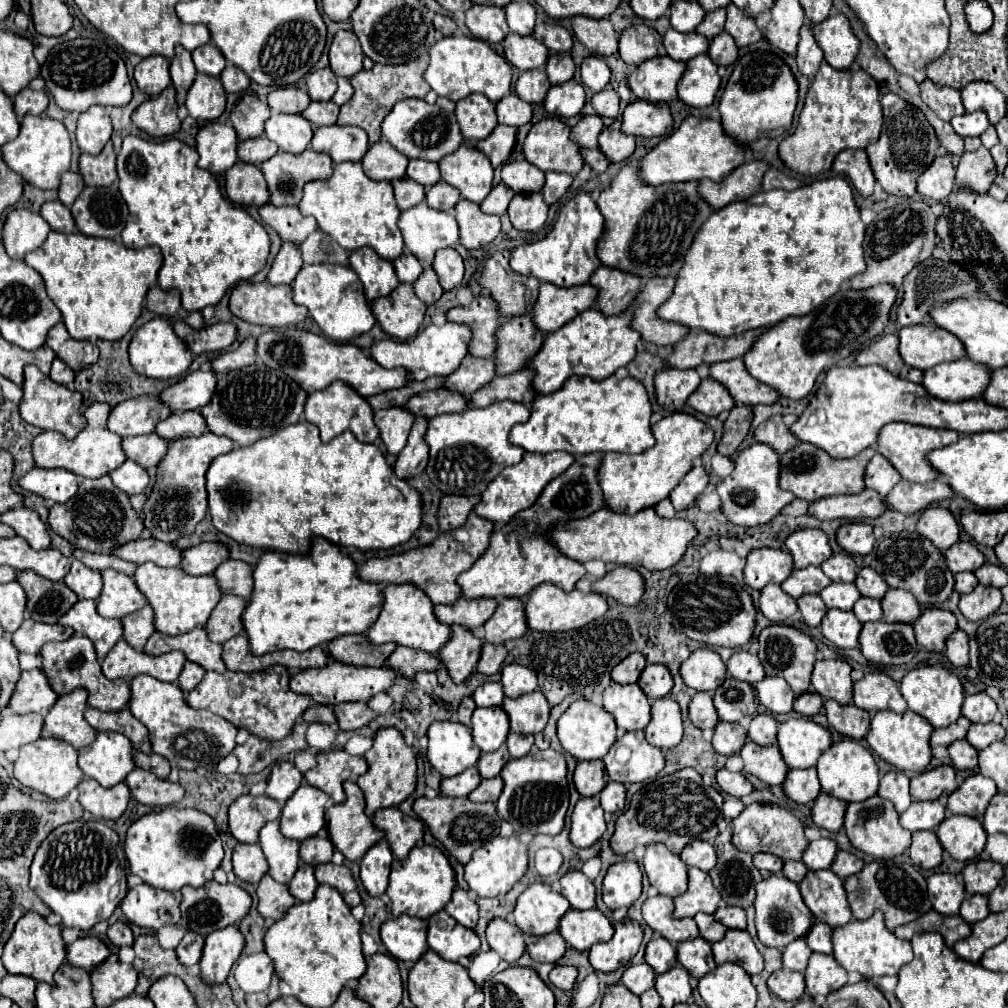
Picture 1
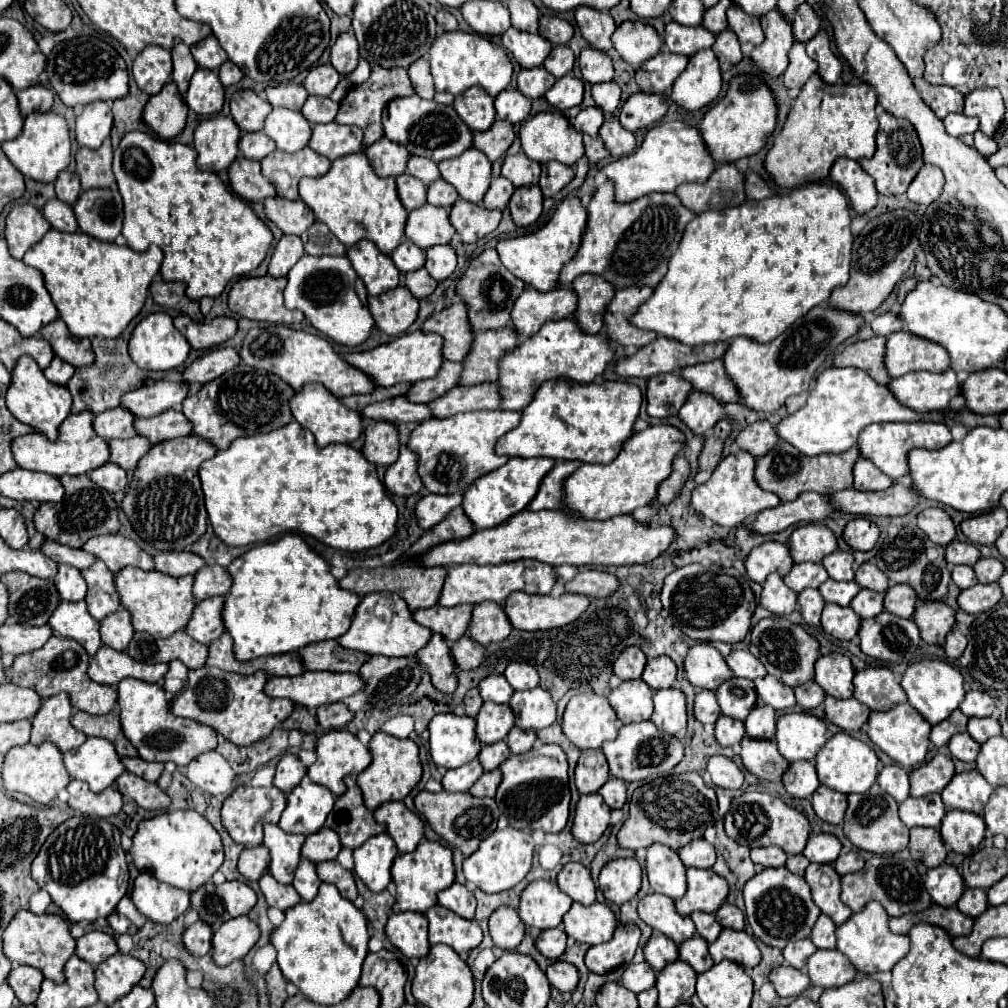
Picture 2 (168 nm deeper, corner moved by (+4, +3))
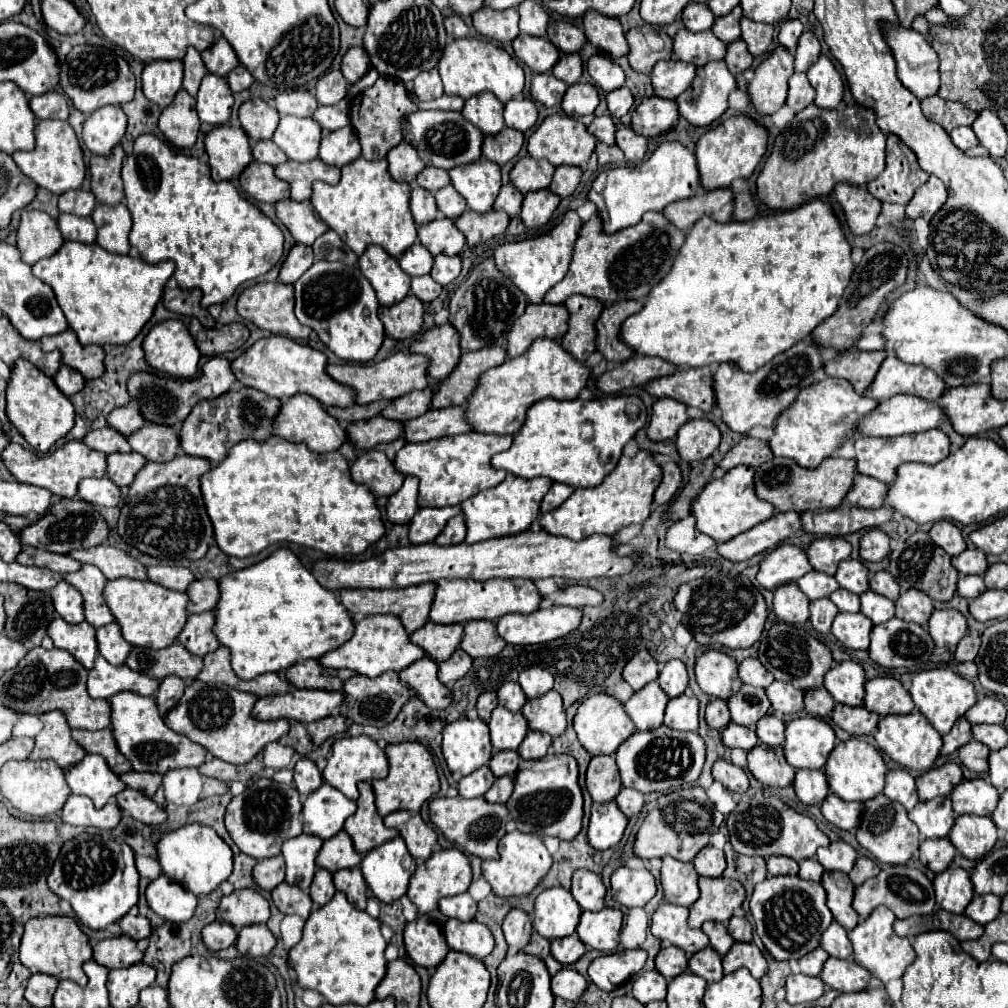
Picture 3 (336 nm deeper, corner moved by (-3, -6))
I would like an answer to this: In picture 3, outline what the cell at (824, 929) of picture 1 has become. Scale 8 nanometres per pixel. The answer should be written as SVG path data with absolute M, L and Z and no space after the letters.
M831 922L831 926L823 932L821 948L835 958L849 958L853 954L851 942L847 938L847 930L839 922Z

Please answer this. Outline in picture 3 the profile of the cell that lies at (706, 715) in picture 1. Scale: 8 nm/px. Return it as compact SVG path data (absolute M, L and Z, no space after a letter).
M711 700L707 704L707 710L705 710L705 720L709 724L709 728L715 728L715 730L723 730L731 718L729 718L729 708L727 708L727 702L725 700Z

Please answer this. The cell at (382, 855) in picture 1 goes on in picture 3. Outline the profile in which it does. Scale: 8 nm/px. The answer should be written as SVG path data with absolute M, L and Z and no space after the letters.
M397 836L367 852L361 870L367 886L381 902L395 902L407 892L409 878L415 872L415 858L411 858L403 838Z

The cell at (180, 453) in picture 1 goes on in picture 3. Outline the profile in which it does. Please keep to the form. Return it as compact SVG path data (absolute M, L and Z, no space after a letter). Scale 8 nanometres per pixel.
M187 454L175 456L165 464L147 462L129 486L117 524L119 536L143 554L165 562L203 558L213 540L213 528L203 504L199 476L209 468L207 460Z

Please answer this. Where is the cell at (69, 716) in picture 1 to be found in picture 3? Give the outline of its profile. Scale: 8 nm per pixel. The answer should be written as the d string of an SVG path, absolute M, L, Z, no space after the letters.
M55 710L41 714L43 730L35 736L35 748L29 754L31 760L55 760L61 768L71 768L83 760L83 748L71 738L69 724L63 712Z

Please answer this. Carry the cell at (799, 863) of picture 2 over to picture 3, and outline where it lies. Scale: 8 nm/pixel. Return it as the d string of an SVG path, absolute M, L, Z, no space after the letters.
M809 858L809 860L803 860L799 862L799 876L803 880L813 880L813 882L819 882L821 876L823 876L825 868L817 862L817 858Z

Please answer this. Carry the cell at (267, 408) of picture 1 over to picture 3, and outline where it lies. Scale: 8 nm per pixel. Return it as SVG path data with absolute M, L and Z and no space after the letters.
M237 386L237 390L227 392L221 398L203 400L191 410L191 414L181 426L181 432L179 432L181 450L189 456L205 458L213 466L217 466L223 462L231 446L249 438L253 440L269 438L273 432L273 420L279 412L279 406L281 402L277 398L271 398L259 390L243 388L243 386Z

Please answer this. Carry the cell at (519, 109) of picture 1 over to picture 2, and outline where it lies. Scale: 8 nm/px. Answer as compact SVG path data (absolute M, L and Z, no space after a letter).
M502 91L496 99L496 113L498 119L510 123L522 123L530 115L530 99L524 97L520 91Z

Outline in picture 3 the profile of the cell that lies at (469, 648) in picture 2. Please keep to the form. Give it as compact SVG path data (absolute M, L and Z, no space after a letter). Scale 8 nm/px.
M457 648L449 660L439 664L439 682L449 686L455 680L463 678L471 666L473 666L473 660L461 648Z

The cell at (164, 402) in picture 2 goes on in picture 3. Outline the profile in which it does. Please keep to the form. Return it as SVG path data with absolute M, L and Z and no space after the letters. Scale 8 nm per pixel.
M125 406L125 408L115 408L113 412L109 412L107 424L111 428L115 428L119 434L129 436L135 430L143 428L147 422L145 422L145 418L139 414L139 410L135 406Z

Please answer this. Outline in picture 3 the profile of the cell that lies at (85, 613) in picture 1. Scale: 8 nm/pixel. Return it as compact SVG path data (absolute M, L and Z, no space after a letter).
M55 618L47 628L49 638L61 650L67 650L77 662L81 662L87 670L93 668L97 656L97 642L95 642L95 628L87 622L77 626L67 624L63 618Z

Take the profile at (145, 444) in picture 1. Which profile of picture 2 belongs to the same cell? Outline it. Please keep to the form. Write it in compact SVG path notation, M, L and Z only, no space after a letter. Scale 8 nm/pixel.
M140 435L132 439L112 439L110 441L110 461L118 463L126 471L132 471L136 469L140 457L144 457L144 453L148 453L150 447L152 447L150 441Z

